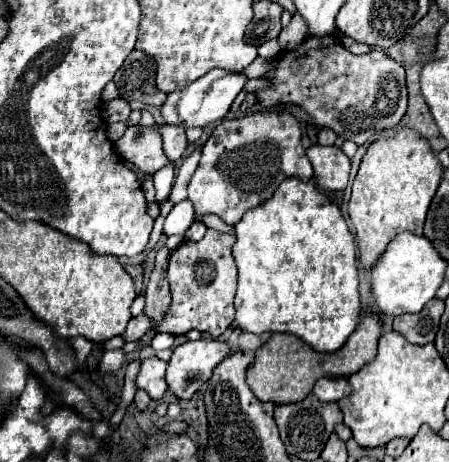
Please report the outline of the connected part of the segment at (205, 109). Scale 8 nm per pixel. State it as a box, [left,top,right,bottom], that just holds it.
[161,68,247,128]

